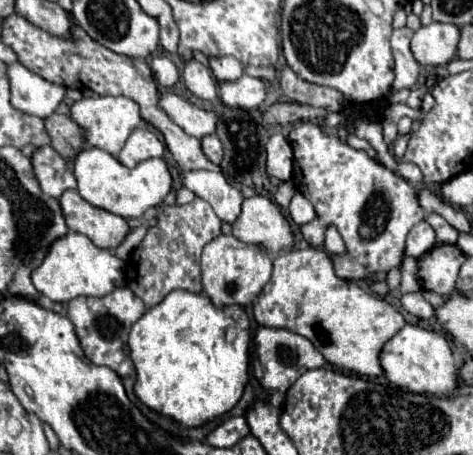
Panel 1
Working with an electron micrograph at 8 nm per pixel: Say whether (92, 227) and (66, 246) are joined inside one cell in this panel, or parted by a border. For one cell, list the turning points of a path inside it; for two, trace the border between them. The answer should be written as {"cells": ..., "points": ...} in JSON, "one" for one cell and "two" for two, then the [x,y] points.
{"cells":"two","points":[[70,230],[75,231],[75,233],[81,233],[81,235],[86,235],[97,247],[100,247],[101,249],[108,249],[113,251]]}

